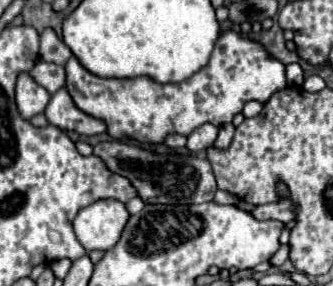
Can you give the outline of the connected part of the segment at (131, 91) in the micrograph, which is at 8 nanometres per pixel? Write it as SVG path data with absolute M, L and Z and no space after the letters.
M233 30L221 32L207 66L179 84L159 84L149 76L121 80L99 78L85 70L75 56L65 64L65 74L65 88L79 110L103 120L111 138L131 138L143 144L165 142L165 138L171 134L189 136L205 122L215 126L229 124L247 102L257 100L265 104L275 92L287 88L285 66L271 56L261 42L245 38Z

